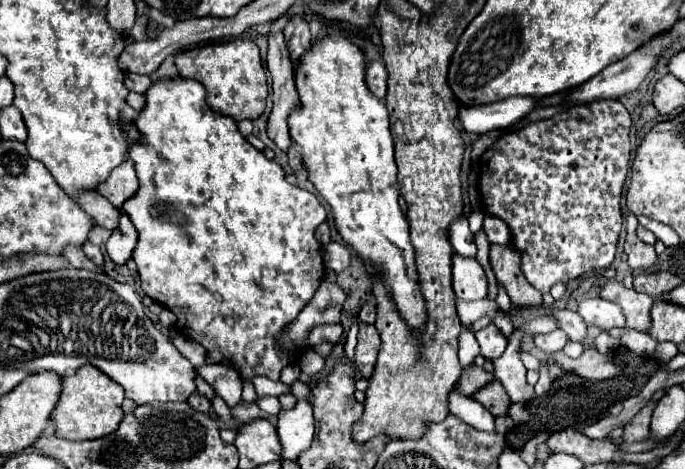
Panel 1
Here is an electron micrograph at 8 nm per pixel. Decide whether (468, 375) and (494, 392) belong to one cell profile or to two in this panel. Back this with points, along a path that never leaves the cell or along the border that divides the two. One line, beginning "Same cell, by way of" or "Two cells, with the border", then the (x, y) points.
Two cells, with the border (473, 396), (476, 392), (478, 392), (478, 390), (480, 390), (480, 388), (483, 388), (484, 386), (486, 386), (486, 384), (493, 382), (495, 379)

